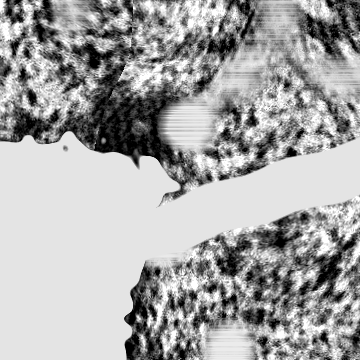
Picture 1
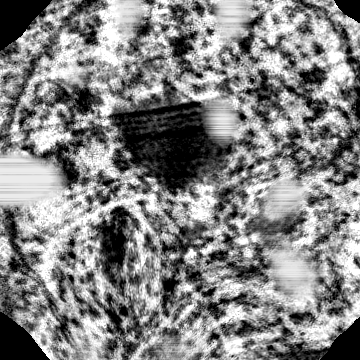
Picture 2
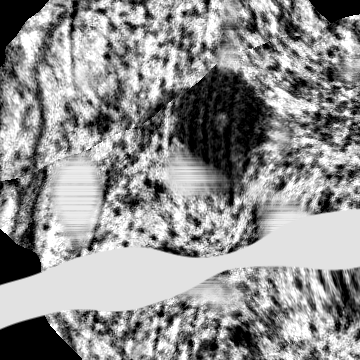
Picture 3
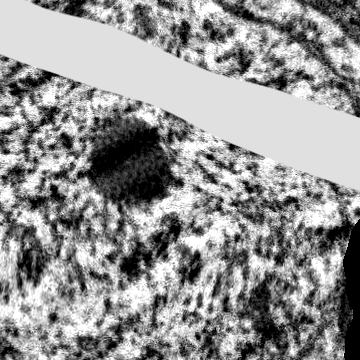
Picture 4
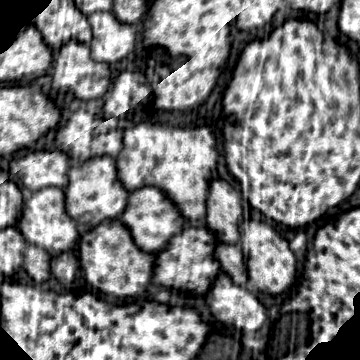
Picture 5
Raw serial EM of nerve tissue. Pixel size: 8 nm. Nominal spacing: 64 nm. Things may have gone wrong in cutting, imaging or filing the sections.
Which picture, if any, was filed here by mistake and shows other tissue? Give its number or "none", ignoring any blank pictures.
5

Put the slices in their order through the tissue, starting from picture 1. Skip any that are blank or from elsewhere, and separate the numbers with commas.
1, 2, 3, 4

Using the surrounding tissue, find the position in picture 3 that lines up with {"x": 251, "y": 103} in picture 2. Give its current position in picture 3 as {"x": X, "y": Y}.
{"x": 285, "y": 81}

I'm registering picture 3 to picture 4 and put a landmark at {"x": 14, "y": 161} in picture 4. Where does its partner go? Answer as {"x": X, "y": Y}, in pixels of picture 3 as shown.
{"x": 309, "y": 57}

